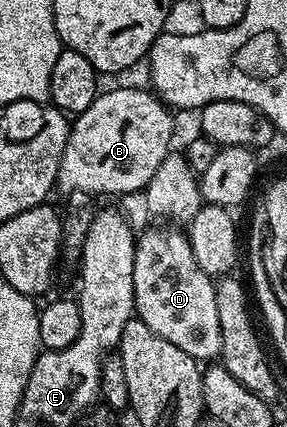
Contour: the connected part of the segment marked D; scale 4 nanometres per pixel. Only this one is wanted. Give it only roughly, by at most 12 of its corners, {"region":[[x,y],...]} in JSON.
{"region":[[174,225],[137,236],[134,313],[193,359],[222,354],[216,283]]}

